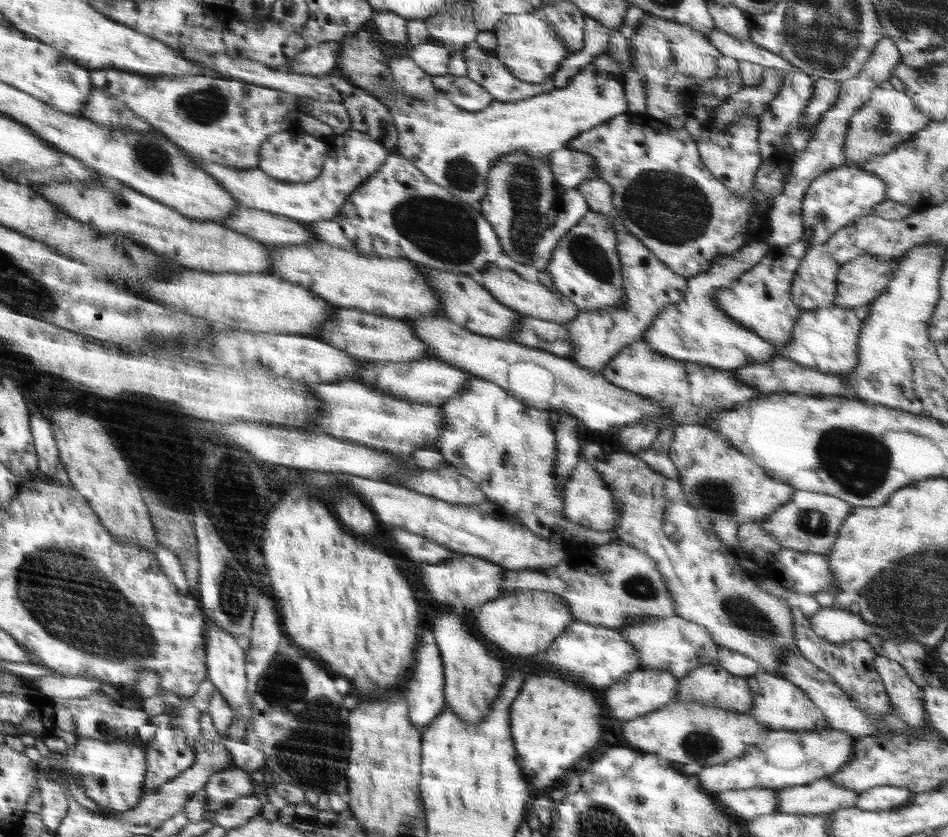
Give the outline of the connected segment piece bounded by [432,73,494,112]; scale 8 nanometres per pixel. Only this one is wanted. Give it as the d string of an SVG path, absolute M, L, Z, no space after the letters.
M446 73L442 76L434 76L432 82L440 92L452 101L452 104L468 112L484 110L494 100L483 86L465 76Z

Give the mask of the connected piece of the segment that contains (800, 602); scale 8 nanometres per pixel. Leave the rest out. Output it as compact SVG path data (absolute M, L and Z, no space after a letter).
M758 579L758 583L768 593L774 593L776 597L788 601L790 611L792 611L792 619L794 619L794 643L796 643L800 654L813 665L828 673L834 679L834 683L842 687L848 695L852 695L862 711L866 711L871 716L885 716L886 711L890 711L890 701L884 683L876 670L876 664L874 664L876 653L872 652L870 643L866 642L866 639L852 639L834 643L816 635L810 622L812 616L820 610L820 603L816 601L814 595L791 592L779 583L779 579Z

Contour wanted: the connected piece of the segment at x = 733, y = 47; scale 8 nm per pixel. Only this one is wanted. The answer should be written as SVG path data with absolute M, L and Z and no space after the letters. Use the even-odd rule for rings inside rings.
M714 30L705 34L711 46L714 46L718 53L722 54L724 59L728 61L748 61L759 64L766 69L778 68L784 69L786 72L794 72L799 70L784 60L781 56L769 52L764 48L758 47L756 44L748 40L740 40L736 36L732 36L726 32Z

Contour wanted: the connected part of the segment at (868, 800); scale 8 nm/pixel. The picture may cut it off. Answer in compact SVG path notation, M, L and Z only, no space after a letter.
M876 786L859 794L854 806L869 811L892 810L910 804L914 798L914 793L902 787Z

